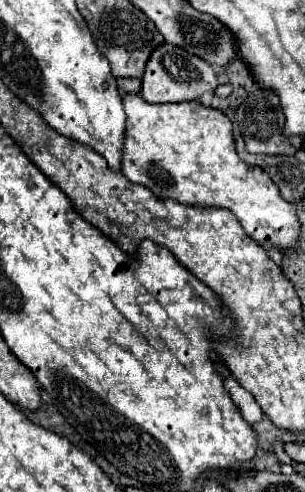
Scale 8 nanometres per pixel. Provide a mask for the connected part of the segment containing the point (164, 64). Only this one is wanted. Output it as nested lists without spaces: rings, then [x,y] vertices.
[[[162,45],[156,49],[146,65],[146,73],[142,77],[142,97],[148,103],[182,103],[182,101],[196,101],[208,91],[216,91],[218,81],[212,67],[200,57],[174,47]]]

